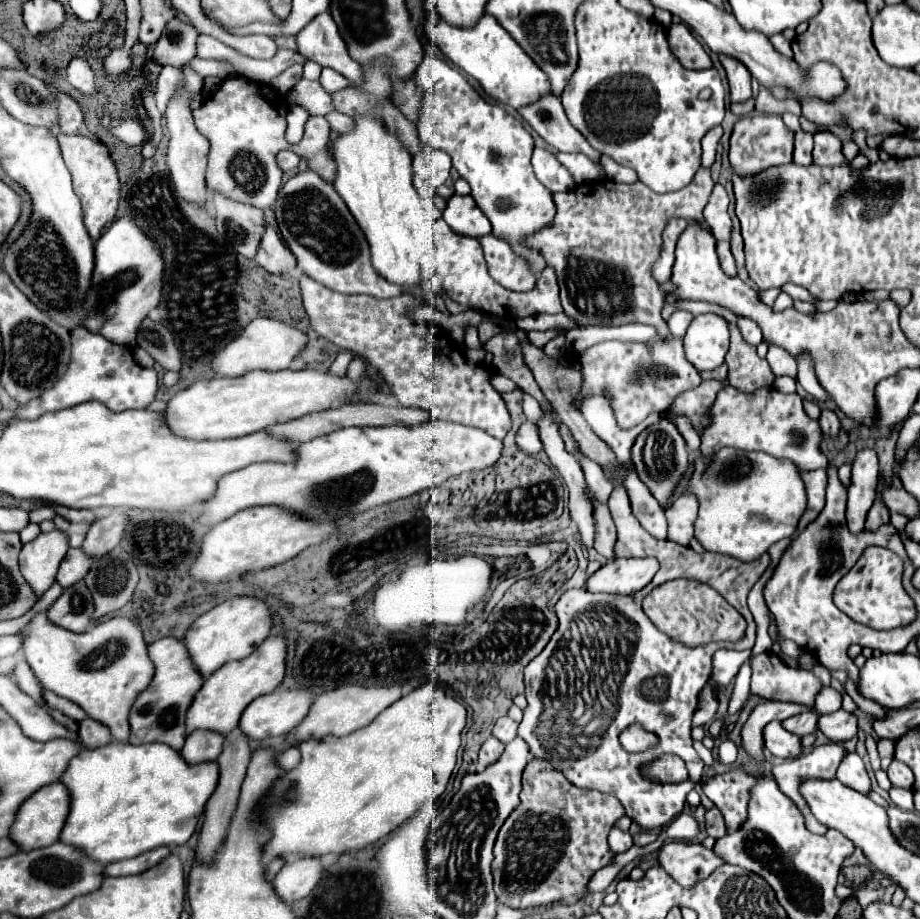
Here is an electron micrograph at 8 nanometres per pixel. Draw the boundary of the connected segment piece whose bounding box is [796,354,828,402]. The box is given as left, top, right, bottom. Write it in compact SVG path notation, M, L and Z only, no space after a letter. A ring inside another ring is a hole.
M804 354L802 358L796 358L798 360L798 382L802 384L802 388L812 394L818 402L824 402L828 398L826 390L818 384L816 376L814 376L814 366L812 366L812 360Z

